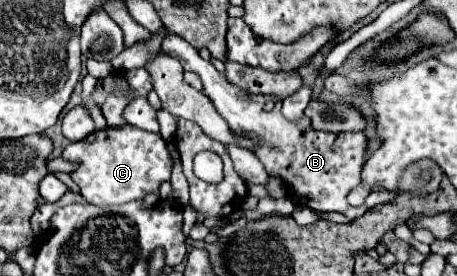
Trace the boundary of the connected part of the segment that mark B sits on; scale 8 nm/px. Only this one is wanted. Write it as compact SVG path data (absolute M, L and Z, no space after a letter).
M173 33L163 37L163 51L169 53L169 57L181 61L185 71L193 71L201 77L203 91L213 101L217 113L229 123L233 133L249 135L259 143L255 155L261 159L271 177L281 177L287 187L295 191L291 193L295 201L307 203L307 207L315 211L337 211L349 219L357 219L373 205L389 203L397 197L397 193L373 189L363 205L349 205L347 195L361 181L361 167L365 161L367 139L363 133L315 133L307 117L295 123L287 121L281 115L281 99L271 95L249 95L243 89L231 85L209 61L199 57L197 49L193 49L187 41L181 41L181 37L173 37Z

